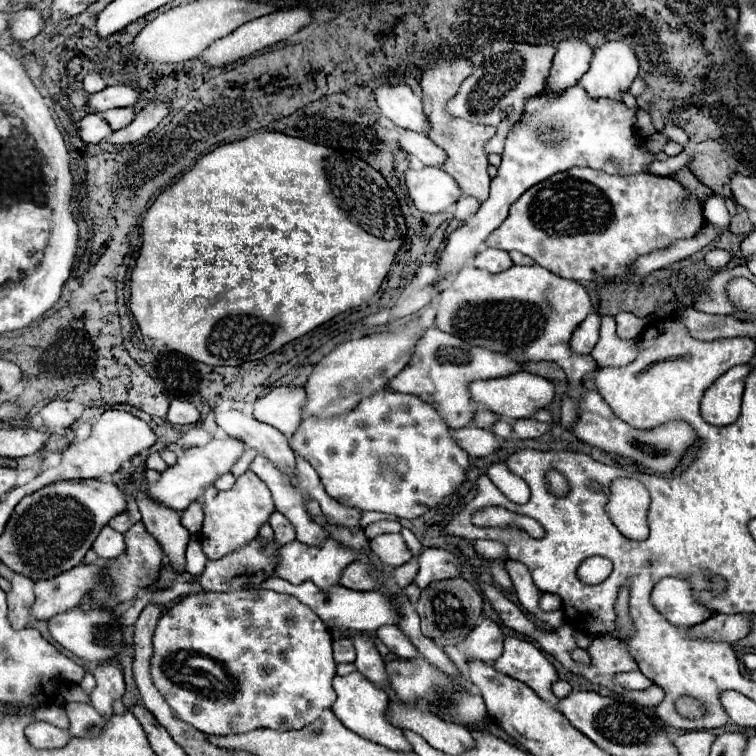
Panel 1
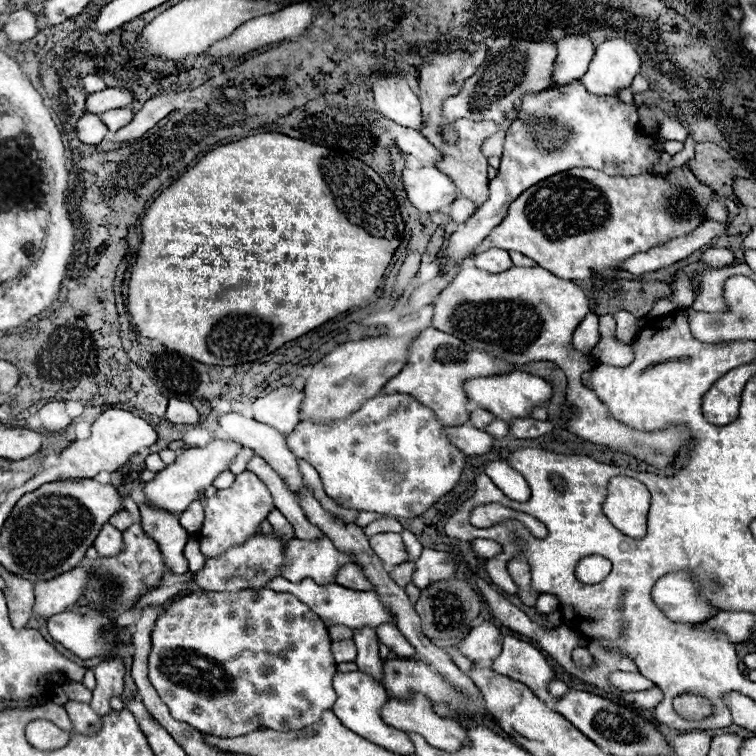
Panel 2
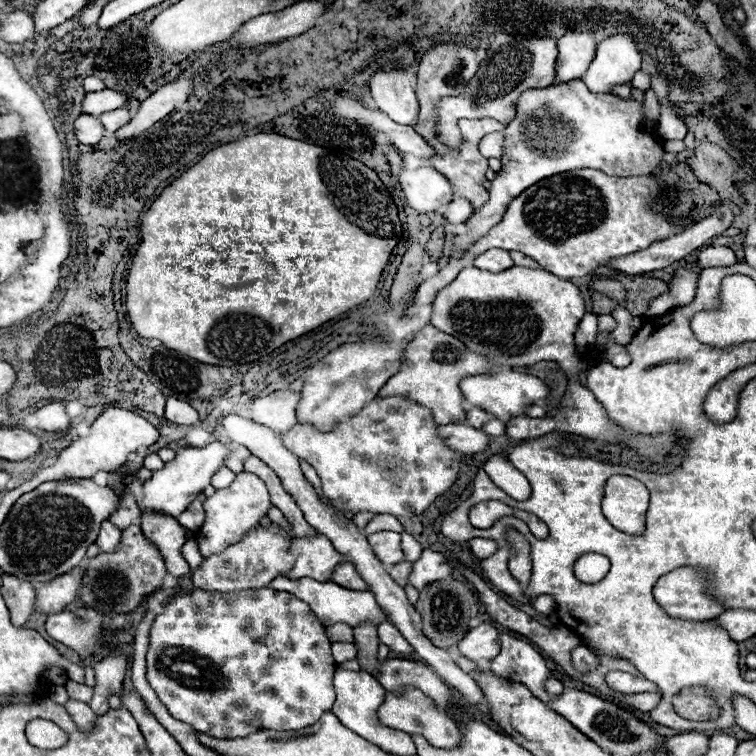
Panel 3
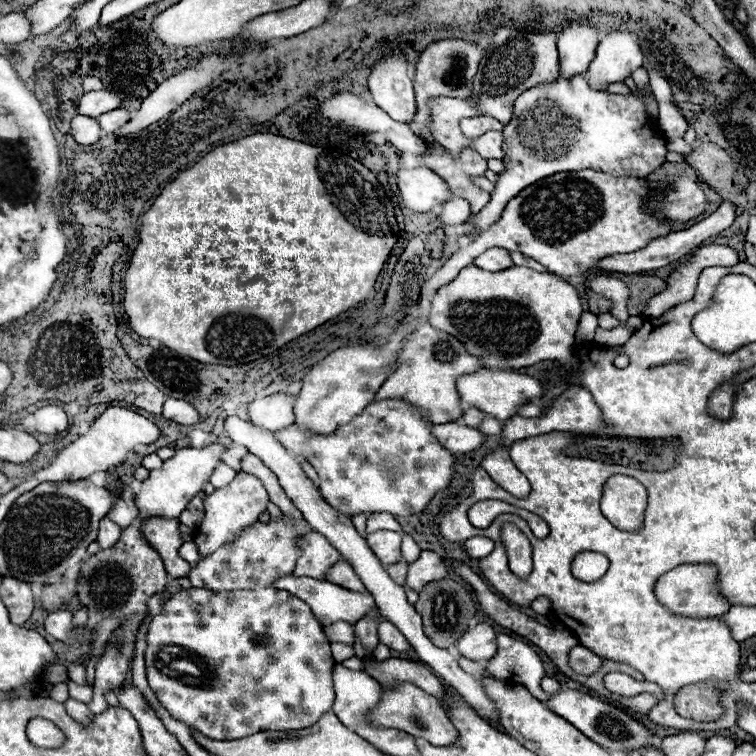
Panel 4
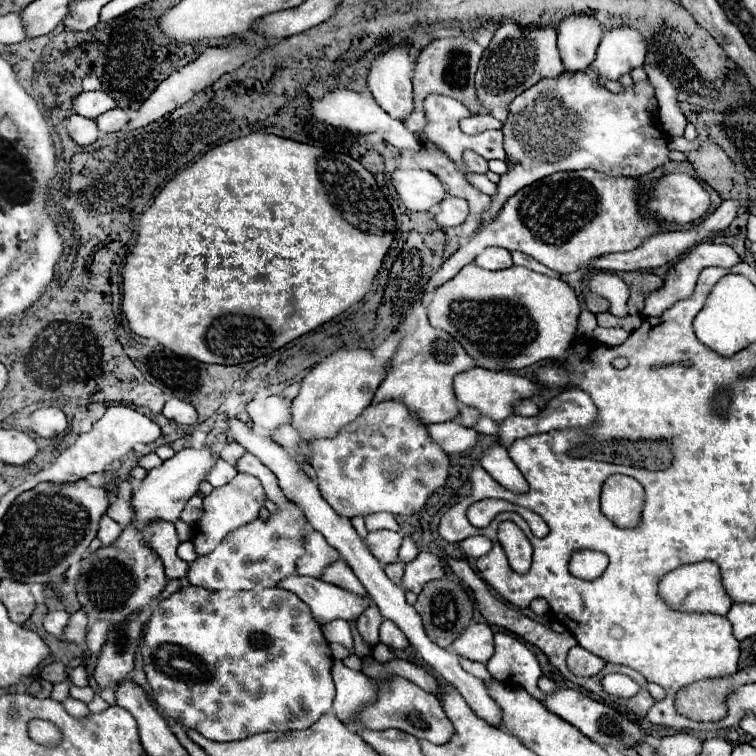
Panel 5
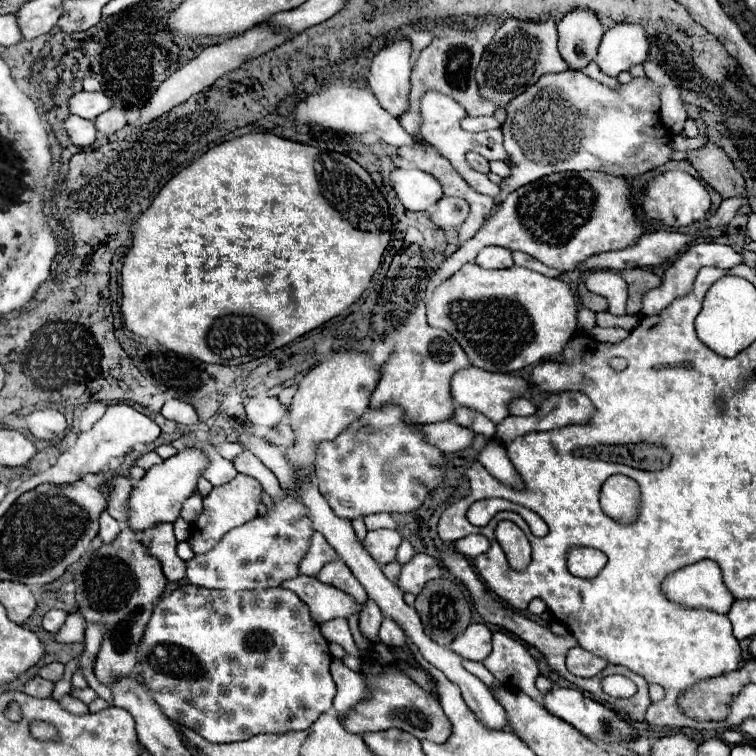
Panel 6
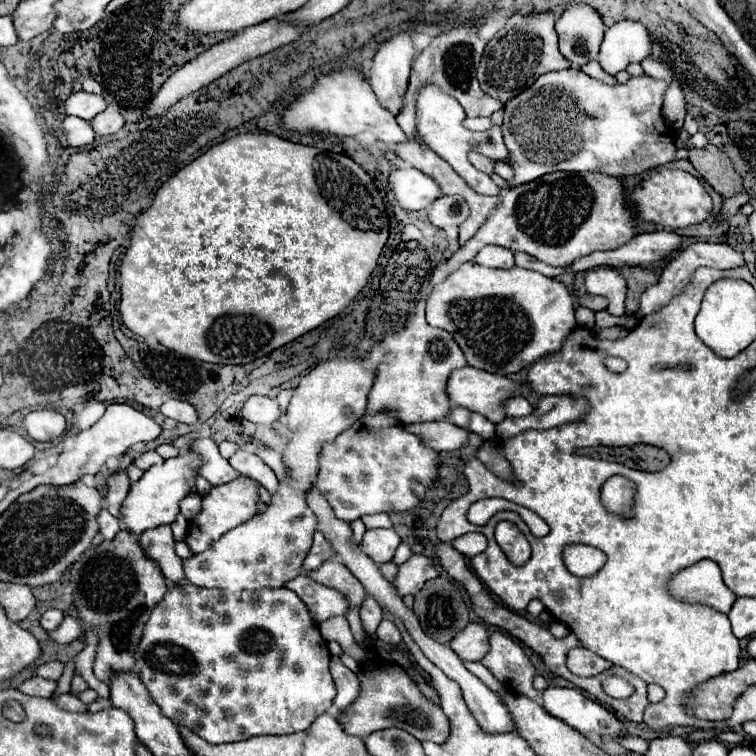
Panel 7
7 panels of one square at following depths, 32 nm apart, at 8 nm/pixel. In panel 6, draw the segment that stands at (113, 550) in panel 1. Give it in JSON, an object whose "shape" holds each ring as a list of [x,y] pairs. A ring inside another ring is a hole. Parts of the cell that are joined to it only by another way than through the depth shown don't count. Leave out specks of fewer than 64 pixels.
{"shape":[[[102,512],[102,516],[100,516],[100,532],[98,532],[102,542],[110,544],[112,540],[116,540],[116,536],[120,532],[122,532],[122,524],[116,522],[112,516],[108,516],[108,512]]]}

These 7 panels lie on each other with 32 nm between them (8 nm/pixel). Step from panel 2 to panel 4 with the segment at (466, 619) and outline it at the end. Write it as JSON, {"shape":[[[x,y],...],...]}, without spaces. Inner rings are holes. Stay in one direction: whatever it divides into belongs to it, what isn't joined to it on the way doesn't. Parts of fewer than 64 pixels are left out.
{"shape":[[[450,578],[426,584],[426,588],[420,592],[420,600],[414,606],[422,614],[424,634],[440,648],[448,648],[456,644],[456,640],[460,640],[460,636],[468,630],[468,622],[476,614],[476,602],[470,590],[464,584],[454,582]]]}

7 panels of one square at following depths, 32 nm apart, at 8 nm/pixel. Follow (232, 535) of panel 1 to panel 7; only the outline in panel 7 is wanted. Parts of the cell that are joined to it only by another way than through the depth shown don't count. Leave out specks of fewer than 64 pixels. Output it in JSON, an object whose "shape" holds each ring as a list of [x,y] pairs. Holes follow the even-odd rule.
{"shape":[[[238,476],[236,480],[222,484],[222,486],[214,486],[210,490],[208,496],[202,498],[202,512],[190,522],[190,532],[186,536],[186,544],[190,546],[190,550],[194,554],[204,552],[204,548],[210,548],[220,536],[224,536],[224,532],[236,528],[238,524],[248,522],[252,516],[256,516],[256,504],[258,504],[258,482],[248,478],[248,476]]]}

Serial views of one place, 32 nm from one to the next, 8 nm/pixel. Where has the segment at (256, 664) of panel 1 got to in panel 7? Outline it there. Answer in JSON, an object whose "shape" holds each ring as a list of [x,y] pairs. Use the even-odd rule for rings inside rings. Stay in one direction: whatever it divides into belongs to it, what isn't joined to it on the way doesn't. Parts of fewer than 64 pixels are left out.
{"shape":[[[180,584],[152,610],[134,658],[142,682],[162,714],[212,744],[242,742],[262,734],[302,732],[332,708],[336,696],[328,672],[328,642],[318,634],[318,624],[310,618],[304,602],[286,588],[226,592]]]}

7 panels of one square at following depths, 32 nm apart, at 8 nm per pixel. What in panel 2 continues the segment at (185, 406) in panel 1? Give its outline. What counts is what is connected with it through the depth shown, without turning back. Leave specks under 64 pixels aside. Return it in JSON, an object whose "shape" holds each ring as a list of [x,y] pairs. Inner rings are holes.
{"shape":[[[172,398],[168,402],[168,412],[166,412],[166,420],[174,422],[174,424],[196,424],[200,418],[200,414],[196,412],[196,408],[190,402],[182,402]]]}

